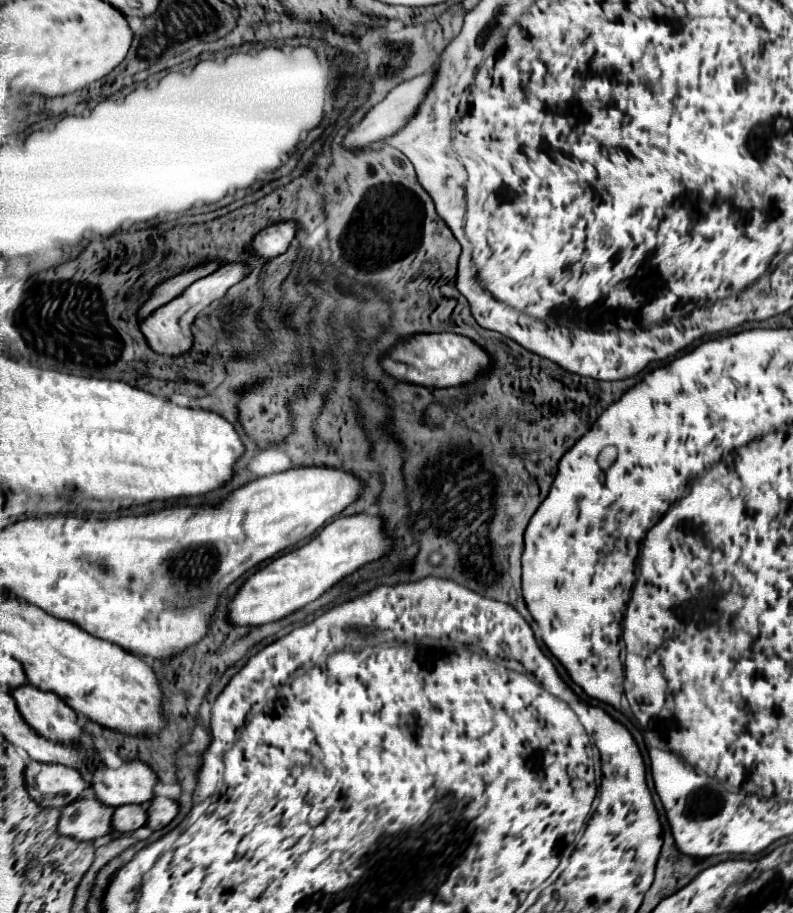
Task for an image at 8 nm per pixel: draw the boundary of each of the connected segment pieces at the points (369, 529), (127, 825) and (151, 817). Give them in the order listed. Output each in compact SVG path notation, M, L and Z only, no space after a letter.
M372 514L342 516L326 525L306 546L282 554L258 572L254 572L228 602L226 622L234 626L262 626L276 622L308 602L320 598L338 580L360 566L378 560L392 548L390 538L382 532L382 520Z
M122 804L120 808L114 808L112 814L112 828L120 832L138 830L146 824L146 808L140 804Z
M154 796L148 802L148 828L150 830L160 830L164 826L168 826L178 814L178 804L170 798L162 798L162 796Z

